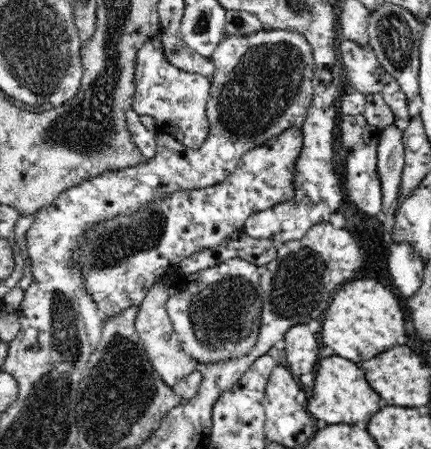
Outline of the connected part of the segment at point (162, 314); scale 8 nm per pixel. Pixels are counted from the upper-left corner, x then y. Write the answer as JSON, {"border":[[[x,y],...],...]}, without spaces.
{"border":[[[169,276],[159,277],[158,283],[147,293],[143,302],[138,305],[137,317],[135,317],[135,330],[148,354],[149,362],[159,377],[169,386],[177,385],[183,377],[197,370],[198,363],[189,358],[181,347],[180,338],[172,326],[171,318],[166,310],[166,302],[171,292],[171,284],[168,284]]]}

